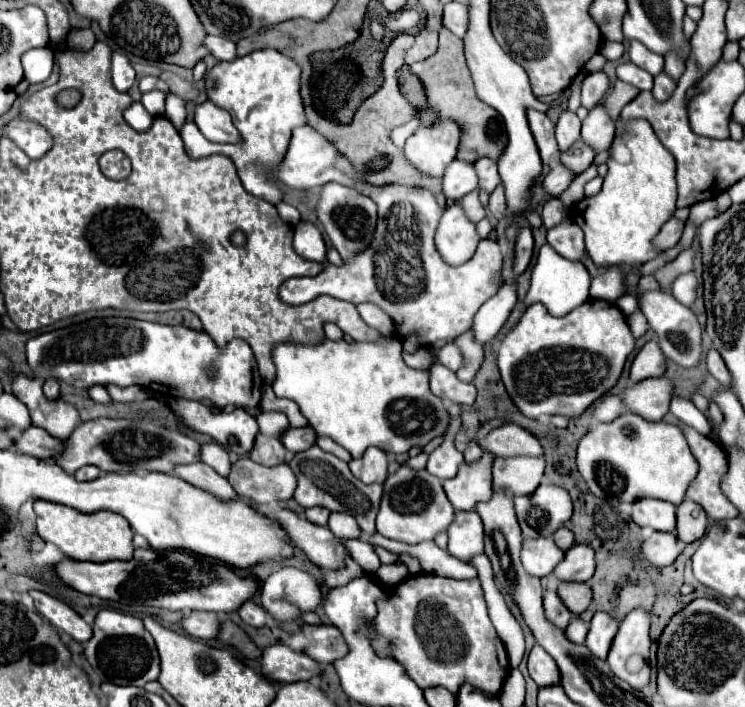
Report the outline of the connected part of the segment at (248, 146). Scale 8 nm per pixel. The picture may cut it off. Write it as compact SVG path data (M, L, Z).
M272 48L250 52L248 56L236 58L232 62L218 62L204 76L206 98L230 112L240 132L241 141L238 144L214 144L202 136L194 122L186 122L180 130L186 152L192 158L212 154L223 154L232 158L246 192L266 202L278 204L282 200L282 192L276 188L270 172L274 170L274 164L278 166L278 162L282 160L292 130L306 124L298 82L300 66Z

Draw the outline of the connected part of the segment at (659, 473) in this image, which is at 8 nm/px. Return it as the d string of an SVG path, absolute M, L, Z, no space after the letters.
M620 414L616 420L592 428L578 444L576 464L596 496L616 496L620 502L658 498L678 506L686 486L698 474L698 464L674 424L646 422L636 414Z

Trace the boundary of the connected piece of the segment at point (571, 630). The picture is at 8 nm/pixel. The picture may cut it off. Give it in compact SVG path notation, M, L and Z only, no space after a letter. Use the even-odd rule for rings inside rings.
M574 616L572 622L570 622L570 626L566 628L566 638L572 644L582 644L584 638L586 638L586 630L588 630L588 626L578 616Z

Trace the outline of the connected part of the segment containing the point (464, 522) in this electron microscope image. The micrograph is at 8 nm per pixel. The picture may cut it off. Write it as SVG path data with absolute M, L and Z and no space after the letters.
M456 512L454 522L448 528L448 552L462 560L470 562L474 554L484 550L484 530L480 516L472 512Z

